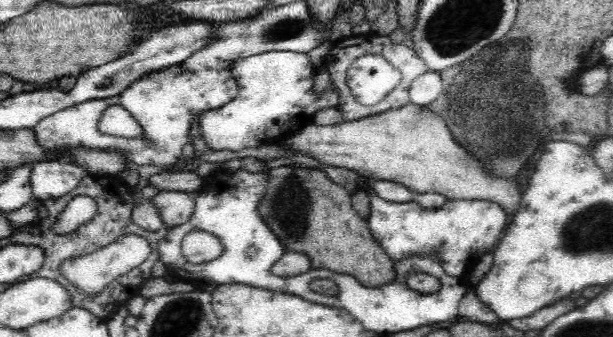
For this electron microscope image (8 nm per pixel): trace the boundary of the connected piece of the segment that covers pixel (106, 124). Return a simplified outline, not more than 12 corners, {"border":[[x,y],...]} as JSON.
{"border":[[121,105],[99,119],[103,135],[135,139],[143,131]]}

